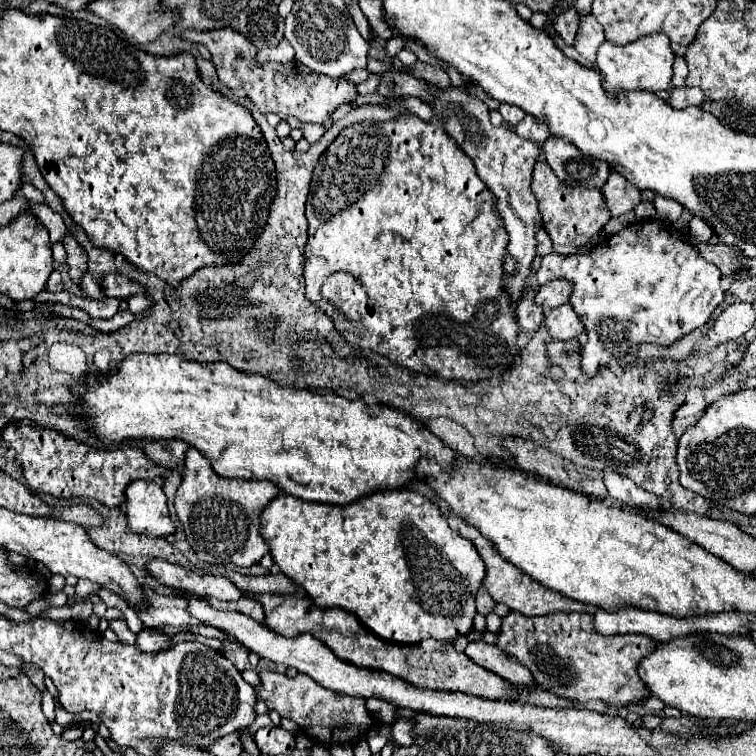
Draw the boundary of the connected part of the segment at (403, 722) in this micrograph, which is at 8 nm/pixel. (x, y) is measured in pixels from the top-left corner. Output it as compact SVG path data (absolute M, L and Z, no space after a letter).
M397 719L391 729L389 729L389 735L391 739L397 743L397 745L411 745L413 743L413 735L411 735L411 719Z

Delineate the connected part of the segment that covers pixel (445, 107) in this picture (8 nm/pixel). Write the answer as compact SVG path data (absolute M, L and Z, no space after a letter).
M431 85L431 89L435 91L437 101L433 101L429 105L433 107L435 115L441 115L445 119L445 123L443 123L445 131L473 159L477 175L489 187L493 197L497 199L499 215L503 217L505 229L509 233L507 253L517 263L513 277L505 279L505 283L503 283L503 289L507 291L507 295L511 299L511 307L515 307L523 297L527 277L531 275L531 263L537 255L535 231L541 227L541 215L537 211L537 199L531 193L529 185L531 185L533 163L539 155L539 147L537 147L537 143L515 135L515 131L511 131L507 125L493 127L489 121L489 107L483 101L479 101L475 95L469 95L457 87L437 89Z

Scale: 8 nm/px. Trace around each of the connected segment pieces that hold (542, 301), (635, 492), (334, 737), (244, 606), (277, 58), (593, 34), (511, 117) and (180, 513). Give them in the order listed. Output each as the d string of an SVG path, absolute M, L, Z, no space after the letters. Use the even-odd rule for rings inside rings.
M557 279L555 283L551 281L551 283L543 285L543 287L539 287L539 291L535 293L535 299L533 299L533 301L535 301L539 307L543 307L545 311L547 311L547 309L555 309L555 307L567 303L569 291L571 291L571 283Z
M605 471L603 483L609 495L625 507L645 507L645 509L659 509L661 503L657 495L639 489L629 477L623 477L615 471Z
M261 671L259 679L261 683L255 687L257 699L265 701L267 709L275 709L281 717L293 719L299 729L315 743L321 743L325 747L333 743L351 743L351 739L357 739L373 725L373 717L365 709L365 699L329 691L315 683L309 675L297 673L295 677L287 677L277 671ZM351 727L355 727L355 735L351 735Z
M241 597L241 599L237 599L237 601L217 601L217 599L205 599L211 607L217 607L217 609L221 609L221 611L241 611L241 613L245 613L245 615L249 615L249 617L253 617L255 621L263 621L263 607L261 607L261 603L259 601L255 601L255 599L251 599L251 597Z
M283 39L283 41L279 43L279 47L265 47L265 49L258 49L256 61L258 65L262 65L268 61L289 63L289 61L293 61L293 57L295 57L293 47L287 43L287 39Z
M587 15L585 19L581 19L581 29L579 29L579 33L577 33L575 49L577 49L587 61L591 61L591 65L595 67L597 49L599 49L601 43L605 43L605 31L603 31L603 27L595 21L593 15Z
M501 105L499 113L501 113L503 119L505 119L509 125L513 125L513 127L525 117L525 113L523 113L519 107L515 107L515 105Z
M195 447L187 449L183 481L175 495L175 511L185 529L187 541L201 561L211 565L239 565L251 567L269 553L269 545L259 533L263 507L279 495L271 481L245 481L219 477L211 463Z

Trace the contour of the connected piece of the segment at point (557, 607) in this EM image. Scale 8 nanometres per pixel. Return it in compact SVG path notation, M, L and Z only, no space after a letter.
M461 523L461 525L459 525L459 533L461 533L465 539L469 539L469 541L477 547L479 555L483 557L483 561L485 561L485 565L487 565L487 577L485 577L483 585L485 585L485 589L489 591L489 595L493 597L495 603L505 603L511 611L523 613L523 615L527 615L527 617L541 617L541 615L555 613L555 611L579 611L579 613L595 615L595 611L599 609L599 607L595 607L595 605L579 603L579 601L569 599L569 597L565 597L565 595L561 595L561 593L557 593L557 591L553 591L553 589L547 589L545 585L537 583L535 579L531 579L529 575L525 575L519 567L515 567L515 565L511 565L509 561L505 561L505 559L499 555L499 551L493 547L493 543L489 543L489 539L485 539L473 525Z

